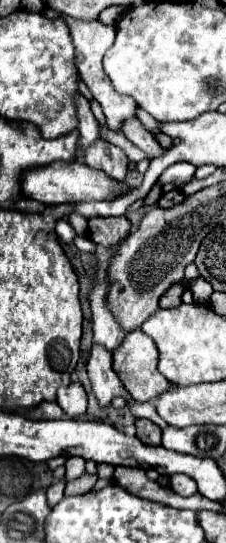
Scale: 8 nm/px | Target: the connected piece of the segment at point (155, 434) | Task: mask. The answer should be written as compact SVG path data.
M136 420L136 438L148 446L160 446L162 430L150 420Z

